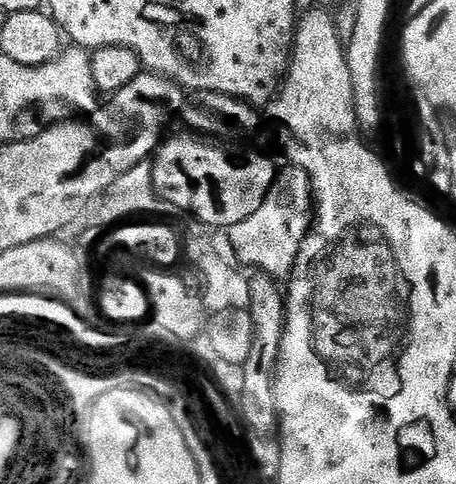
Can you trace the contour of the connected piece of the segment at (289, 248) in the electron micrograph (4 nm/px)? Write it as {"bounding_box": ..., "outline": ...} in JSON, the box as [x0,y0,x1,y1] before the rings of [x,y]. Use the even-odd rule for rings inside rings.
{"bounding_box":[237,172,312,280],"outline":[[[294,172],[282,194],[278,193],[271,193],[258,213],[248,216],[244,228],[237,231],[238,258],[244,265],[254,266],[250,268],[257,268],[275,280],[286,280],[294,270],[296,256],[312,225],[310,180],[305,174]]]}

